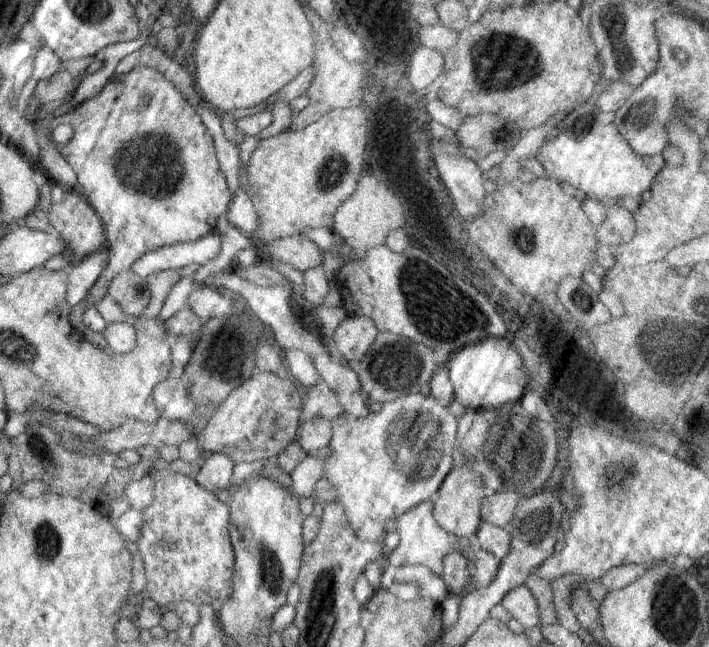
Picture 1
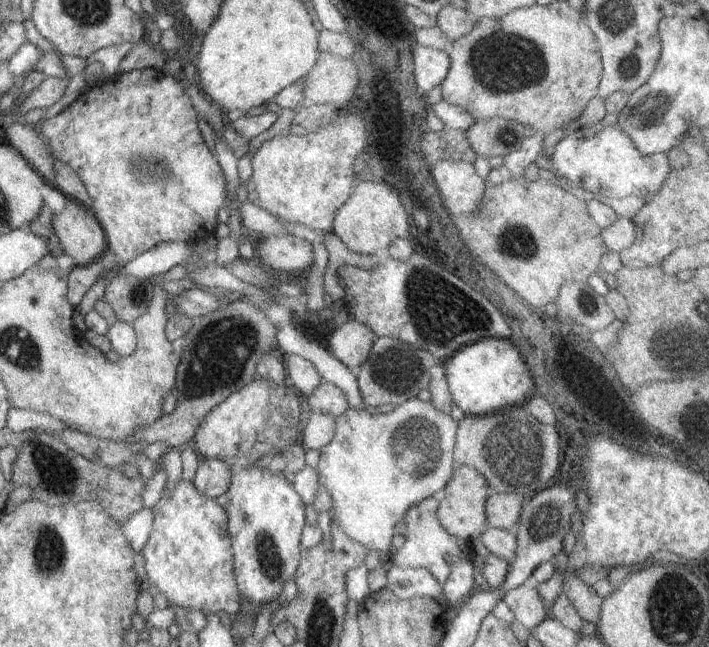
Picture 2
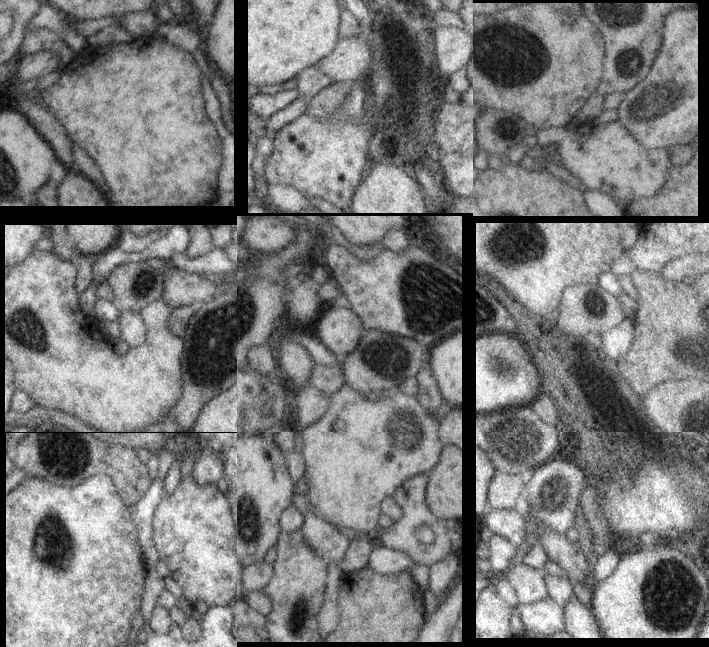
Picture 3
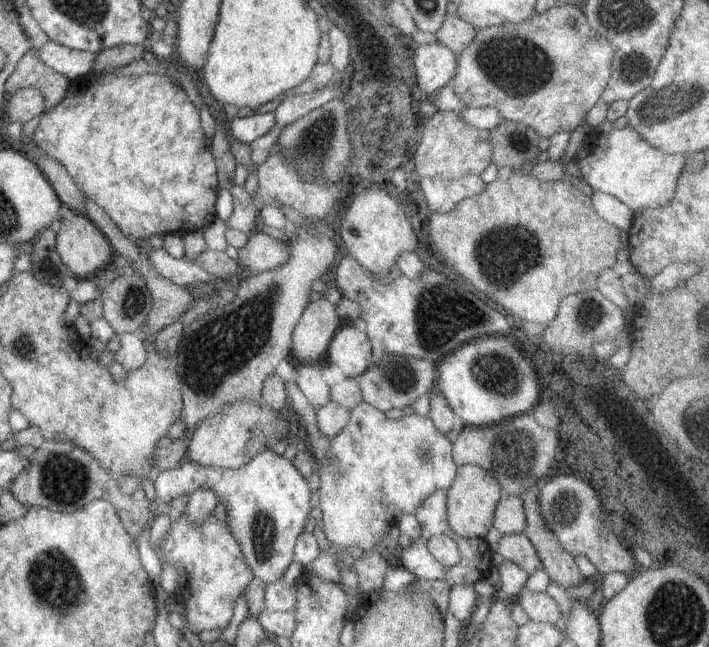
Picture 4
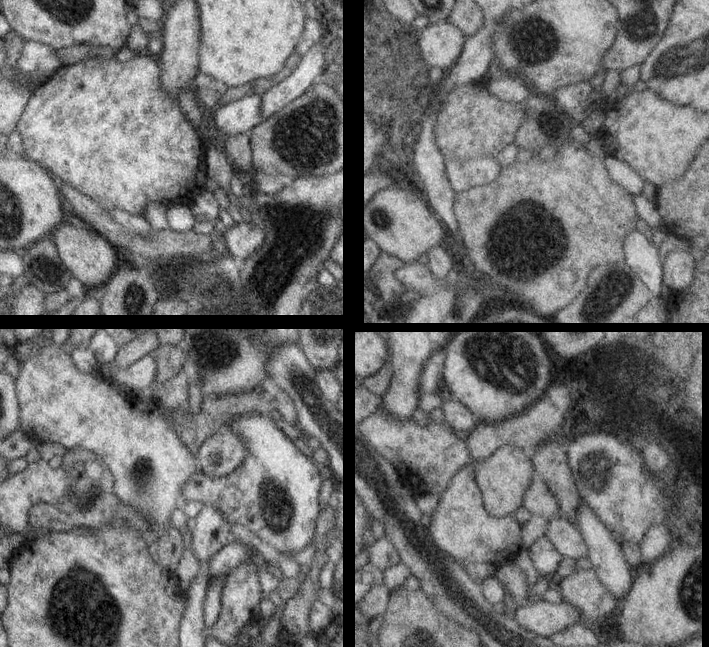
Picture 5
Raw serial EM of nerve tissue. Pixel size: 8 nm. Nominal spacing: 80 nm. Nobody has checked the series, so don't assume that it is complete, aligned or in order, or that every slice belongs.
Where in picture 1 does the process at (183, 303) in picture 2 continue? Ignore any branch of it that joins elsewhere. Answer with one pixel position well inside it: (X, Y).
(206, 303)

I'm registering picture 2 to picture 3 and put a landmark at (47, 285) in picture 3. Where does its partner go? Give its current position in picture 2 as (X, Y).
(40, 303)

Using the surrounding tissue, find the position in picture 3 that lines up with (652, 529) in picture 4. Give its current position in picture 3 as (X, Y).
(650, 511)

